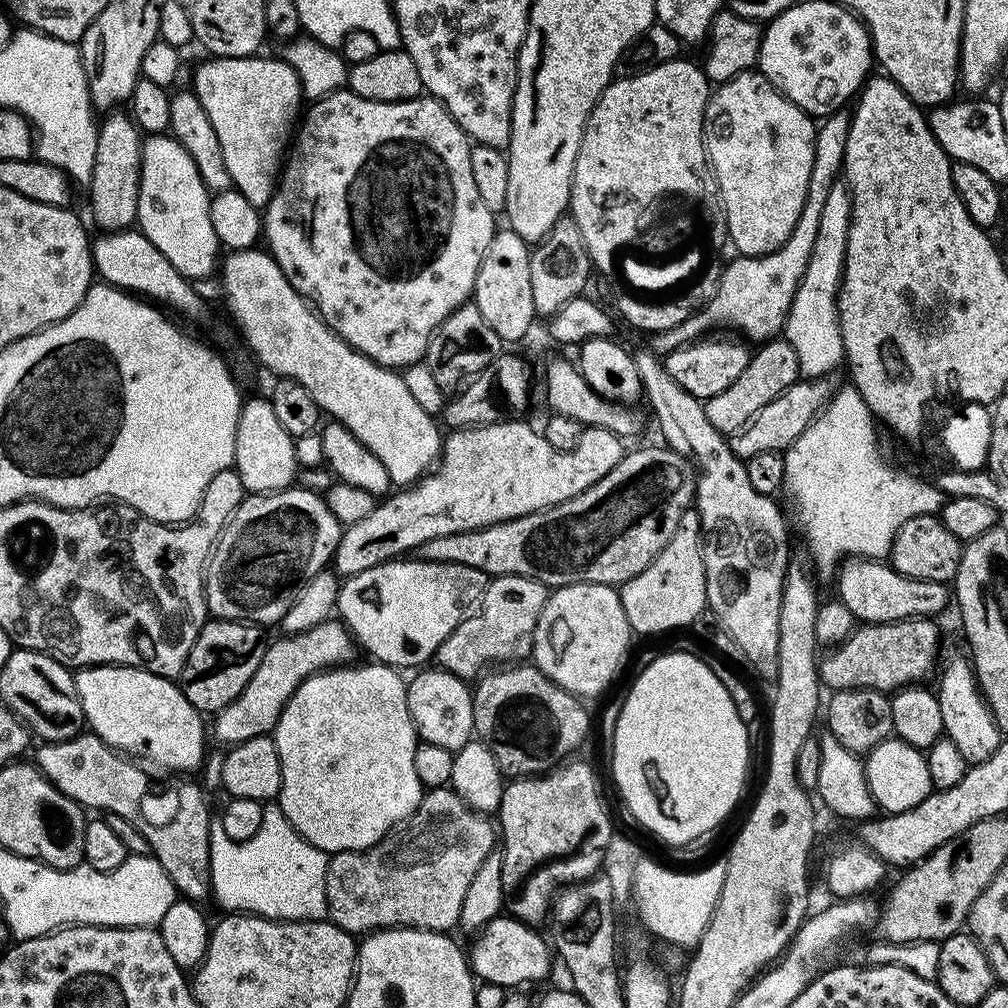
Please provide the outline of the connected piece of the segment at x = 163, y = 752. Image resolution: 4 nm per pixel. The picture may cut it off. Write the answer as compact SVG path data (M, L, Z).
M115 664L82 668L75 677L87 727L110 748L133 757L149 756L164 768L181 768L184 774L203 762L206 724L204 728L201 713L169 677Z

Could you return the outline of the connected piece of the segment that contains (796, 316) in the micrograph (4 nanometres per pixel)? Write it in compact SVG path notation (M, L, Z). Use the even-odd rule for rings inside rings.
M807 263L804 264L804 276L796 288L782 329L783 339L798 356L801 377L824 378L820 376L845 363L838 311L838 293L843 275L844 268L811 268Z

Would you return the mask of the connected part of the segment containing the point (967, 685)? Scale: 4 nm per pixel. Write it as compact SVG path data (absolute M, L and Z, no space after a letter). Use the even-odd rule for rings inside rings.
M967 655L952 656L945 662L944 669L942 668L943 664L939 669L941 672L938 695L944 736L952 740L954 746L958 746L962 758L966 758L969 765L980 764L998 750L1002 741L1000 727L994 722L988 703L984 701L984 696L976 685L976 674L972 671L969 657Z

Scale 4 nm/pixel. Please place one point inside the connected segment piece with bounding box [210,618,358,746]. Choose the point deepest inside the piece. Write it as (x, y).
(286, 663)

